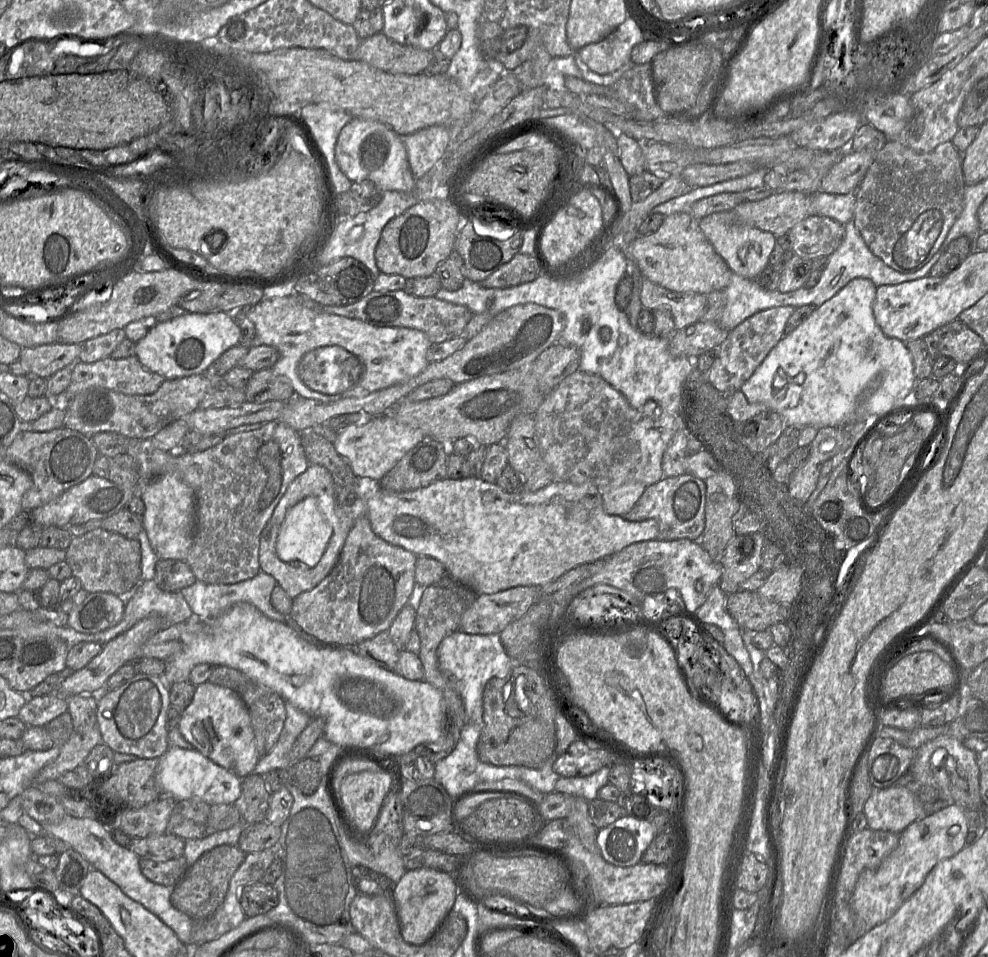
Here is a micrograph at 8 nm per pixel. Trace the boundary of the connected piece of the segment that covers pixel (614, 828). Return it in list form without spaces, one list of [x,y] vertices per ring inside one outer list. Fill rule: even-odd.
[[[623,814],[612,824],[598,830],[596,842],[607,862],[629,867],[641,862],[654,837],[655,828],[650,820]]]

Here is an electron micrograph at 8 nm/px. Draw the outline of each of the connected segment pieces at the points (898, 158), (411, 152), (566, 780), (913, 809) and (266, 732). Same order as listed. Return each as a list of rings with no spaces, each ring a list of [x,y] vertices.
[[[887,141],[875,154],[862,182],[855,191],[853,221],[871,252],[887,266],[910,273],[924,266],[940,249],[950,228],[963,210],[965,182],[962,154],[952,141],[939,144],[929,152],[920,153],[900,141]]]
[[[434,125],[402,137],[411,173],[418,179],[444,155],[450,141],[450,130]]]
[[[604,766],[595,773],[582,777],[560,777],[553,792],[561,792],[576,797],[583,797],[587,801],[597,798],[598,791],[609,782],[611,768]]]
[[[898,785],[873,789],[863,813],[868,828],[894,833],[900,833],[926,816],[917,796],[908,788]]]
[[[226,666],[214,667],[207,682],[228,688],[239,695],[250,716],[258,757],[267,755],[277,743],[286,720],[285,701],[281,696],[248,678],[242,672]]]

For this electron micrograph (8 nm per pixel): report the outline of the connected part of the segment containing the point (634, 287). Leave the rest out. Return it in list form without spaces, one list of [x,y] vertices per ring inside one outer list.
[[[627,257],[626,272],[617,286],[615,301],[619,309],[625,312],[630,325],[636,331],[639,331],[638,315],[643,308],[640,301],[642,281],[643,276],[636,262]]]

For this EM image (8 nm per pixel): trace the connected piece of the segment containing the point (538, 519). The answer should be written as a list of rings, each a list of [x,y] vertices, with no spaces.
[[[472,476],[464,479],[450,479],[446,477],[426,487],[407,492],[387,492],[377,488],[374,484],[365,484],[365,516],[368,518],[373,532],[378,537],[387,543],[413,553],[417,557],[431,557],[438,560],[459,584],[471,588],[477,595],[493,594],[517,586],[546,586],[569,570],[580,565],[607,558],[633,543],[655,540],[659,532],[658,522],[653,519],[632,522],[618,515],[607,514],[603,508],[600,491],[595,485],[590,483],[577,485],[569,482],[552,482],[535,492],[522,491],[520,493],[509,494],[495,483],[487,483],[480,477]]]

